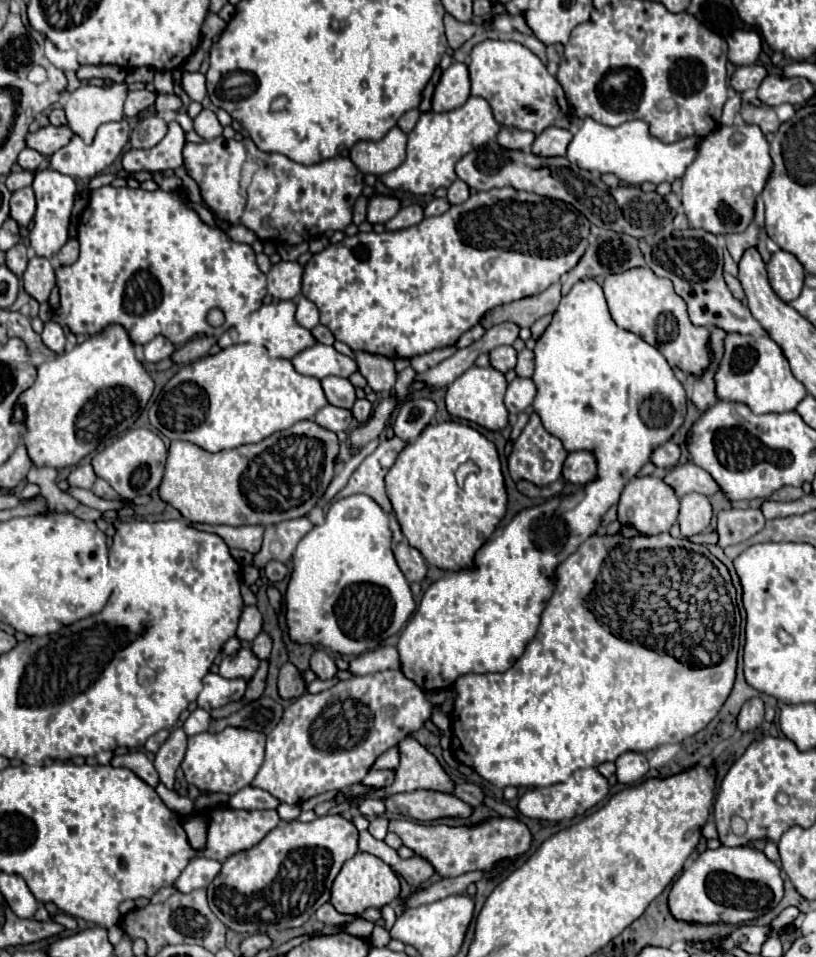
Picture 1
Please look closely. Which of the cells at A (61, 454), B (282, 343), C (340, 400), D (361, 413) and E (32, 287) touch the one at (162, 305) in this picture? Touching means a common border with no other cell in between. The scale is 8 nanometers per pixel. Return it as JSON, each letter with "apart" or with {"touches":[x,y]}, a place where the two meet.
{"A":{"touches":[120,325]},"B":{"touches":[238,322]},"C":"apart","D":"apart","E":{"touches":[55,275]}}

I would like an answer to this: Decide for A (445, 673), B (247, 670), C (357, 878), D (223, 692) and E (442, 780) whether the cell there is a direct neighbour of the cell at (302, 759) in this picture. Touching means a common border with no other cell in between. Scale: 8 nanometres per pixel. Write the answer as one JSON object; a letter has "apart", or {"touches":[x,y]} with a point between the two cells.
{"A":{"touches":[411,679]},"B":"apart","C":"apart","D":"apart","E":{"touches":[402,739]}}

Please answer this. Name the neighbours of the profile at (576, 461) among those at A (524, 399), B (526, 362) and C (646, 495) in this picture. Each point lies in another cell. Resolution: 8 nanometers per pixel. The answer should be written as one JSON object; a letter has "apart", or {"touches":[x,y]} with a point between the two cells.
{"A":"apart","B":"apart","C":"apart"}

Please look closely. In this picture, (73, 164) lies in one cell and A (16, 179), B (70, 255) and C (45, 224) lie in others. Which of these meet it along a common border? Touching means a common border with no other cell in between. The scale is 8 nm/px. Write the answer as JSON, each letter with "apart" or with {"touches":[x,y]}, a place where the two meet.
{"A":"apart","B":"apart","C":{"touches":[63,173]}}

